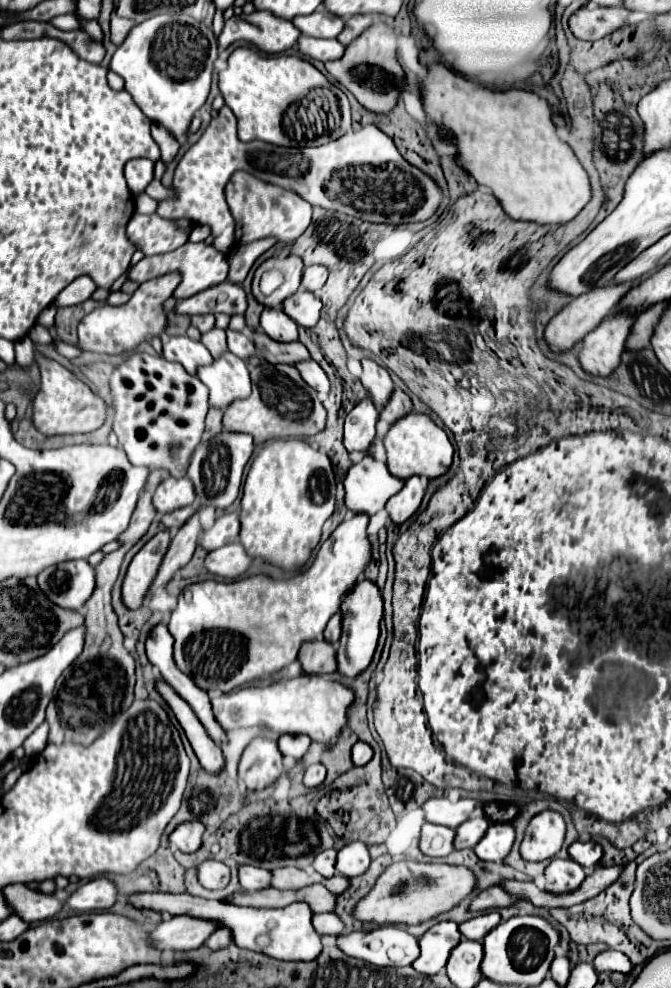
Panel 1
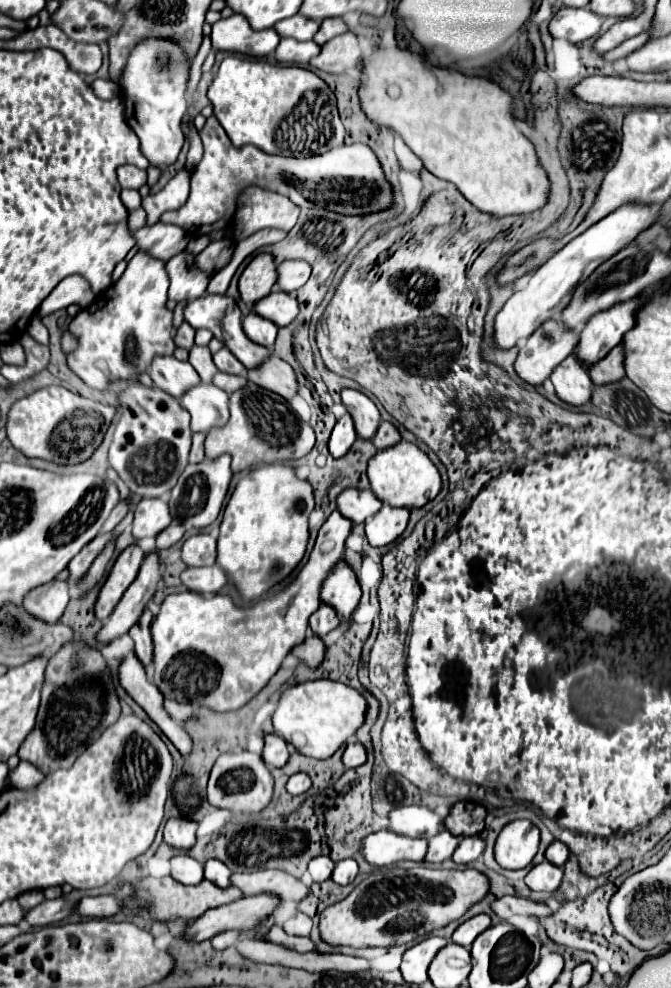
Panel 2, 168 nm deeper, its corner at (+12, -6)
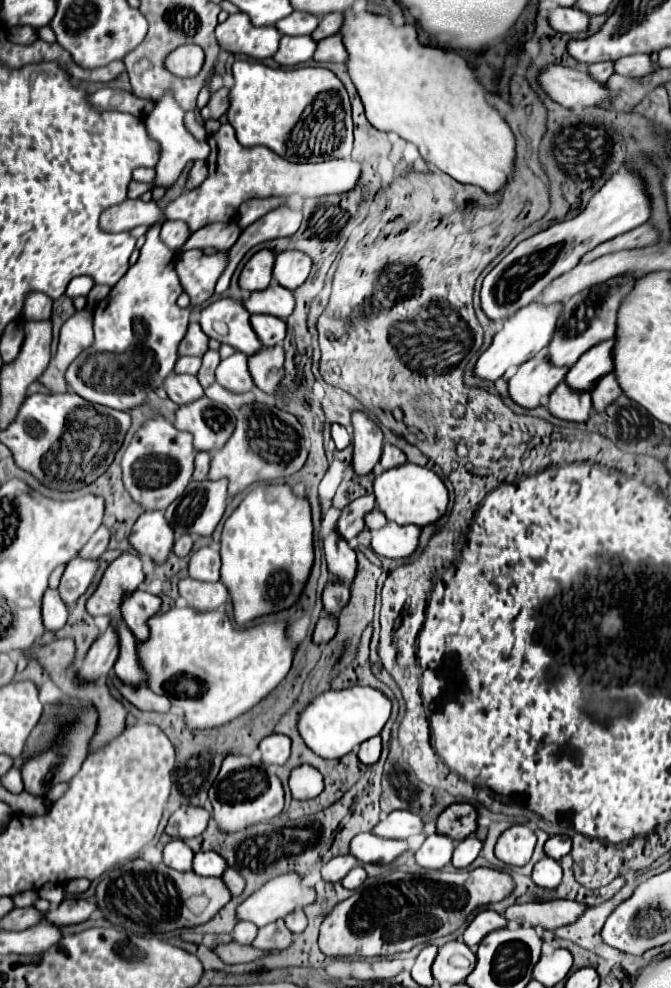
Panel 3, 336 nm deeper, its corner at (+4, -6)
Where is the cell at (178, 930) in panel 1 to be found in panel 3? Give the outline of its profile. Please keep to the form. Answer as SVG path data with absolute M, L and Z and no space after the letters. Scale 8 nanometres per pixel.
M284 873L270 879L258 891L254 891L238 907L238 919L250 921L256 927L264 927L272 921L286 917L296 909L312 905L314 901L316 889L304 885L300 873Z

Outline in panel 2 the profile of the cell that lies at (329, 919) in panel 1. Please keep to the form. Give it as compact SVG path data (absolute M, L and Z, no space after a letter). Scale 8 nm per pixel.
M296 913L294 917L290 917L286 923L284 923L284 931L288 935L310 935L312 931L312 919L304 913Z

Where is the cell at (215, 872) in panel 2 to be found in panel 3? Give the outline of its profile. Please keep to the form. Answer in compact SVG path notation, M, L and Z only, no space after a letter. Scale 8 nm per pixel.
M214 851L194 853L194 873L204 877L220 877L226 869L226 861Z

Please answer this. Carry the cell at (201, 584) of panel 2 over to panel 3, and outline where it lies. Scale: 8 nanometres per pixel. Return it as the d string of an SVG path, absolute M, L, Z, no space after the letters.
M180 579L180 597L186 601L188 607L194 607L196 611L214 611L224 607L228 601L226 587L218 583L202 583L196 579Z

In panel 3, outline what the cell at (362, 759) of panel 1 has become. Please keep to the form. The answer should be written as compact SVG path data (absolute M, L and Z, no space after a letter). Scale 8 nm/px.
M374 737L374 739L368 739L366 743L362 743L362 747L358 749L358 759L364 763L364 765L372 765L380 759L380 749L382 749L382 741L380 737Z

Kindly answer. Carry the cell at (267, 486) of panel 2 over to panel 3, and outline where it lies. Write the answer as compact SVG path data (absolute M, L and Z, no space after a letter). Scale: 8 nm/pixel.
M256 483L248 491L244 501L226 519L220 539L220 557L222 557L220 581L226 583L226 589L230 591L234 605L234 621L238 625L244 625L256 617L284 611L300 599L314 563L312 531L314 529L310 517L310 503L304 497L296 497L288 485Z

